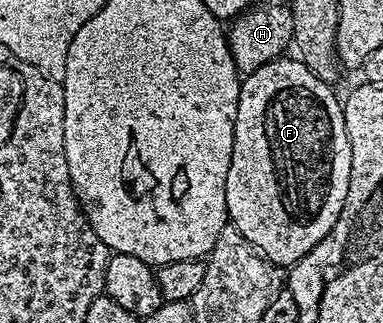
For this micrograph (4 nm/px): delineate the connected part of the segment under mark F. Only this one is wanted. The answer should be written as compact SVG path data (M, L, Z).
M278 58L265 62L259 69L246 73L242 77L239 85L235 133L233 134L233 154L229 162L229 178L225 182L223 191L225 212L230 223L237 230L241 230L241 234L245 234L245 238L249 238L249 242L254 248L262 252L264 257L276 266L296 264L301 258L305 258L305 254L309 254L309 250L313 250L313 246L317 246L321 242L321 238L325 238L325 234L329 234L329 230L333 230L333 222L337 222L337 218L341 214L341 206L345 206L345 194L349 190L349 166L351 165L349 138L345 134L345 118L340 97L335 97L331 93L332 85L326 84L321 78L314 76L298 58L287 59Z

